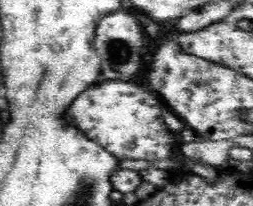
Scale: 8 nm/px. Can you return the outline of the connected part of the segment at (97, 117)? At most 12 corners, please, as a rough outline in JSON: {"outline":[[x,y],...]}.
{"outline":[[102,78],[69,113],[119,160],[167,159],[155,95]]}

